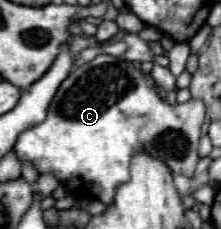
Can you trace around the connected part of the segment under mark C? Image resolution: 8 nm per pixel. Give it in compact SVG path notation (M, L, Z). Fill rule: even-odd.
M102 53L94 61L74 69L62 81L48 107L46 119L20 133L16 141L16 153L20 159L32 161L40 173L54 171L70 193L86 199L98 199L104 205L112 205L116 189L130 179L128 167L132 153L138 147L144 149L148 155L164 161L174 175L194 175L196 163L200 161L198 143L202 123L204 103L200 99L170 105L156 93L156 83L150 73L144 73L140 67L134 67L134 63L126 61L124 57L112 57Z

